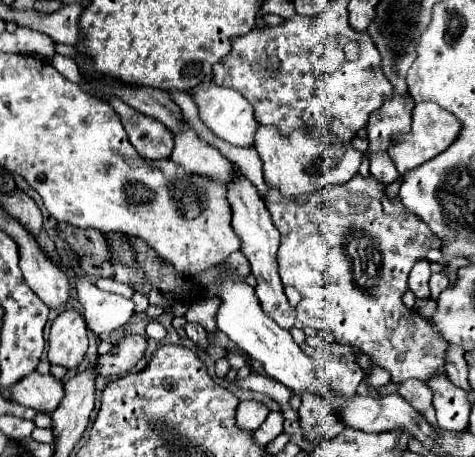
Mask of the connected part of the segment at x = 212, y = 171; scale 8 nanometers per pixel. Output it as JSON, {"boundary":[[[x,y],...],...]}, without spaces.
{"boundary":[[[185,125],[185,133],[175,135],[175,149],[171,157],[189,173],[207,175],[223,185],[229,183],[229,161],[217,149],[201,141],[189,125]]]}

